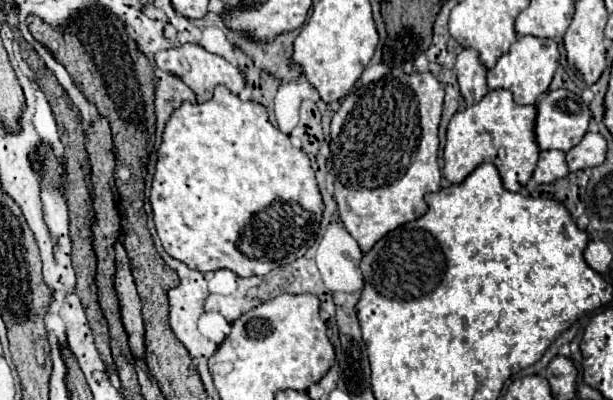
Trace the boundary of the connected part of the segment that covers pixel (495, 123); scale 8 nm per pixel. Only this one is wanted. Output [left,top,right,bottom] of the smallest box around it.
[442,90,538,192]

